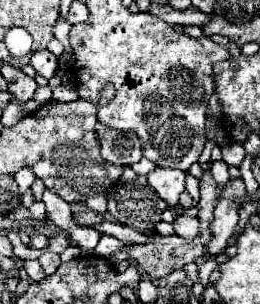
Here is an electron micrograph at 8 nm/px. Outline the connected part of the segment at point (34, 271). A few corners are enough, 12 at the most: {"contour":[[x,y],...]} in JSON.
{"contour":[[26,260],[24,270],[34,282],[46,276],[38,260]]}

